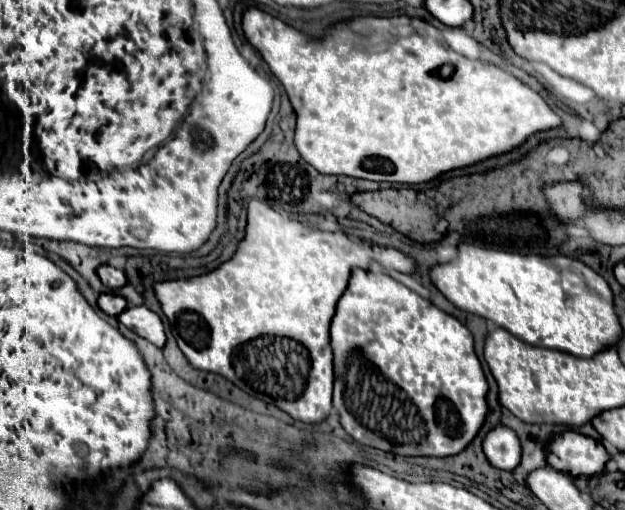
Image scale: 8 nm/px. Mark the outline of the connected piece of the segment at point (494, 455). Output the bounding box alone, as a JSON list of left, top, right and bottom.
[483,423,521,471]

